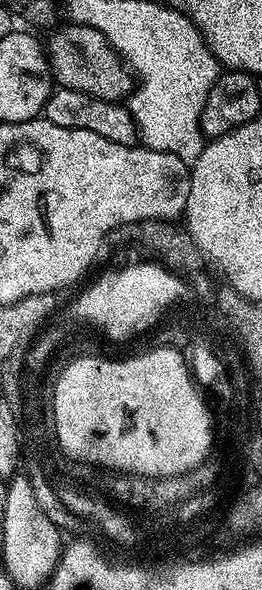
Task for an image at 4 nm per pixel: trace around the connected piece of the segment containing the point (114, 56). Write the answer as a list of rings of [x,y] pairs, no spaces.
[[[65,23],[65,28],[57,27],[49,40],[46,40],[48,53],[48,67],[52,69],[52,79],[61,88],[78,90],[82,94],[90,94],[99,100],[123,101],[134,87],[134,76],[127,64],[118,53],[110,46],[110,42],[98,30],[89,24]]]

